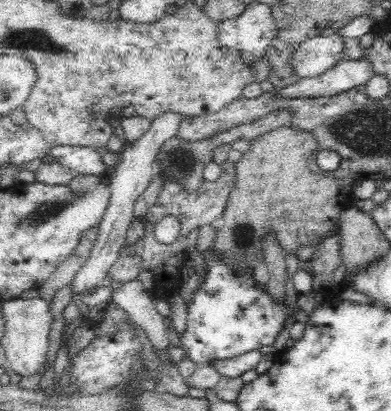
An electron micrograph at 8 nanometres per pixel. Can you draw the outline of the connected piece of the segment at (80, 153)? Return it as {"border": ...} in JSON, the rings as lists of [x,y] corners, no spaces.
{"border":[[[53,146],[47,150],[59,164],[70,168],[76,175],[103,177],[109,173],[97,149],[79,146]]]}

